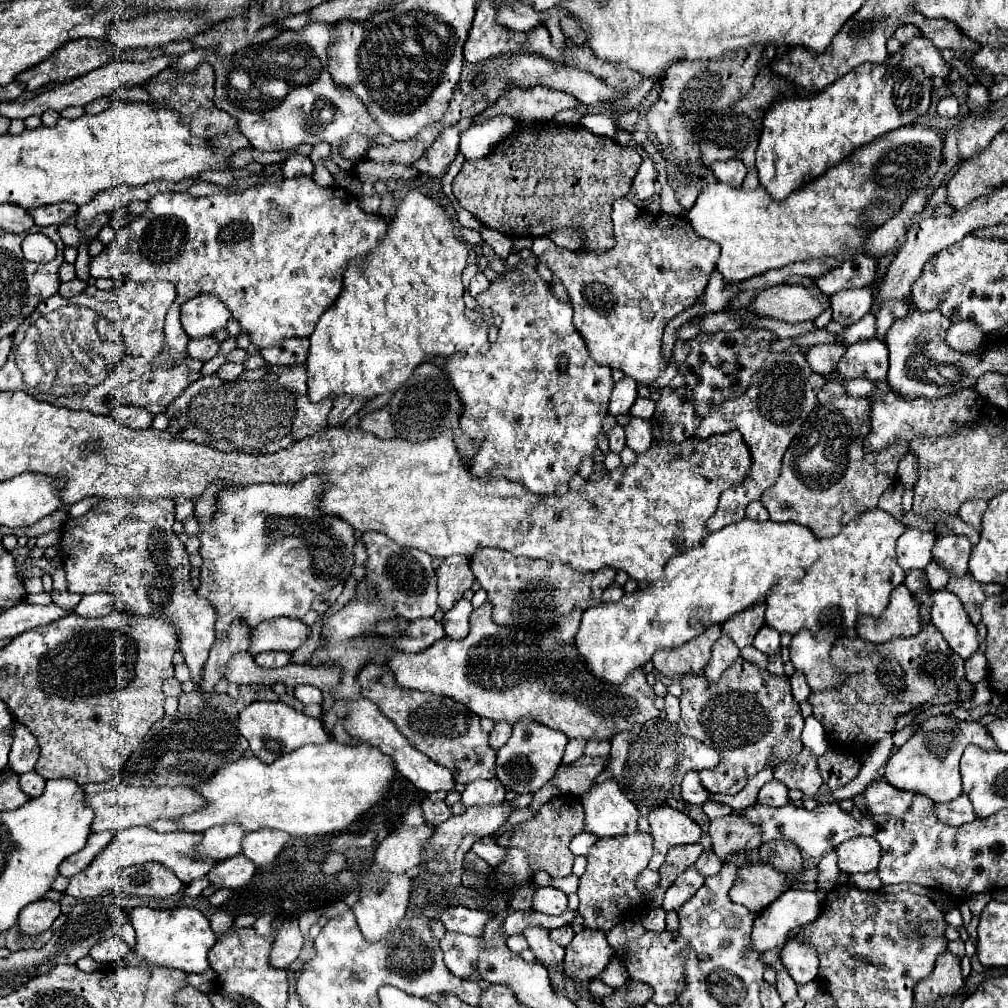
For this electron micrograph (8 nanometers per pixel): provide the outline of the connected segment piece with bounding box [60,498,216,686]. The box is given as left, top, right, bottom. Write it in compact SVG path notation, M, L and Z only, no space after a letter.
M156 498L156 500L144 500L144 502L118 502L118 500L100 500L98 506L94 506L90 512L86 512L84 516L80 518L68 518L62 526L62 562L64 562L64 572L66 572L66 580L68 580L68 590L70 592L78 592L78 594L94 594L94 592L112 592L116 594L124 608L128 610L128 614L136 614L136 616L166 616L174 622L174 626L178 628L178 636L180 636L180 652L184 654L184 662L186 666L190 668L190 680L200 686L202 678L204 678L204 664L208 660L208 652L210 652L210 646L214 642L214 622L216 622L216 612L214 612L214 606L210 604L210 600L204 600L204 598L198 598L198 592L196 588L192 586L190 582L190 562L188 562L188 552L184 548L184 544L178 540L178 536L172 532L172 524L174 524L174 502L170 498Z

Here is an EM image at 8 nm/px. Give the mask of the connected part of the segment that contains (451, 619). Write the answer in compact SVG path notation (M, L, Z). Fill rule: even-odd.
M458 600L454 604L454 608L450 612L444 614L442 618L442 626L446 630L446 636L448 638L454 638L454 640L462 640L468 636L468 620L470 620L470 614L472 614L472 604L468 600Z

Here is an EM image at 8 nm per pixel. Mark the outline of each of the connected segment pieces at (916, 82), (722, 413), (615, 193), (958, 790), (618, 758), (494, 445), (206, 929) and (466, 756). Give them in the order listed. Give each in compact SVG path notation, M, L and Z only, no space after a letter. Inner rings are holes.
M862 64L814 96L776 100L764 114L762 136L756 150L760 184L770 192L774 200L786 198L792 190L812 182L828 168L848 158L856 148L876 140L890 130L918 122L918 118L922 118L930 108L930 92L932 80L920 68L910 68L908 72L894 76L886 70L884 64Z
M772 352L764 360L764 366L752 376L750 386L744 394L724 400L720 406L716 406L710 412L710 416L706 416L698 424L694 432L694 438L698 440L706 440L708 436L724 434L728 430L740 430L752 456L752 466L746 478L722 492L716 514L706 522L706 530L710 534L722 530L732 522L742 520L746 506L754 500L760 500L762 492L778 478L782 456L788 450L792 438L800 432L800 426L806 420L806 416L814 410L818 388L824 386L824 384L814 384L812 378L814 372L808 366L802 352L794 352L794 354Z
M554 122L520 124L508 138L504 138L488 156L464 162L462 170L454 178L454 196L460 206L476 216L486 228L498 230L510 238L536 238L546 236L562 228L584 228L586 250L608 250L614 246L612 236L612 202L630 192L632 180L642 164L642 156L632 146L620 146L618 142L594 136L580 124L560 126Z
M928 716L920 722L918 730L900 746L886 764L886 780L898 790L920 792L934 802L950 802L962 794L962 776L958 770L962 752L966 746L976 744L984 750L996 750L992 736L982 722L960 722L952 716Z
M634 726L628 732L618 732L610 742L610 762L606 770L614 774L614 780L622 788L622 792L636 804L640 814L648 814L656 806L668 802L668 806L690 812L688 804L680 796L680 782L688 770L714 768L720 762L718 752L714 748L688 738L684 734L642 734L644 726ZM682 748L682 750L680 750Z
M524 266L524 278L536 282L536 290L528 296L522 294L516 280L500 276L476 298L478 304L490 306L502 316L498 340L482 356L450 356L446 372L464 404L464 416L460 420L462 432L480 444L470 472L480 478L504 476L544 496L552 494L560 482L568 482L570 476L576 474L582 458L592 456L596 450L596 436L602 432L602 420L608 414L608 398L614 380L610 368L590 356L584 338L574 328L572 304L558 300L534 266ZM560 356L568 358L566 370L560 368Z
M148 906L134 908L130 914L132 926L136 930L134 954L154 962L158 966L178 968L182 972L204 972L208 964L208 952L216 944L216 936L210 928L210 920L196 908L174 908L174 910L154 910Z
M370 662L368 668L362 668L360 676L358 676L358 682L362 686L362 694L364 698L372 700L380 712L390 718L396 728L410 740L410 744L424 752L432 762L448 768L454 776L456 782L460 784L470 784L472 780L478 780L478 778L494 778L494 766L496 766L496 750L490 748L488 740L490 740L490 734L482 730L480 726L480 716L474 714L466 704L462 702L456 702L452 698L446 698L446 696L436 696L432 692L418 692L418 690L410 690L410 688L402 688L396 678L394 678L394 672L382 664L382 662Z

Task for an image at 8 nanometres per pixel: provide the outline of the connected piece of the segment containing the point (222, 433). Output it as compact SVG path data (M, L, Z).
M264 364L256 370L244 370L238 380L224 382L216 374L204 376L190 384L186 392L170 404L166 410L170 414L168 430L184 440L214 446L222 452L244 452L244 454L270 454L288 448L296 440L316 434L328 426L328 412L332 410L332 398L312 404L306 390L306 368L304 366L270 366Z

